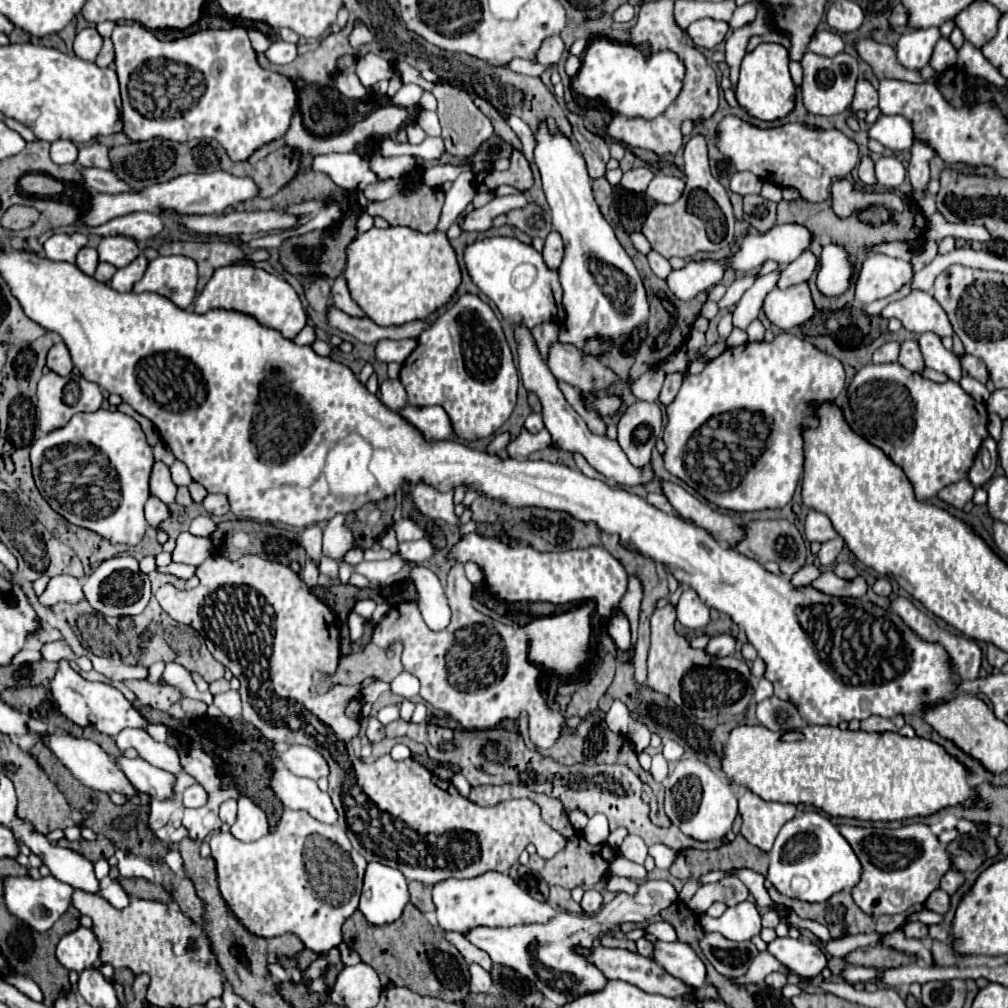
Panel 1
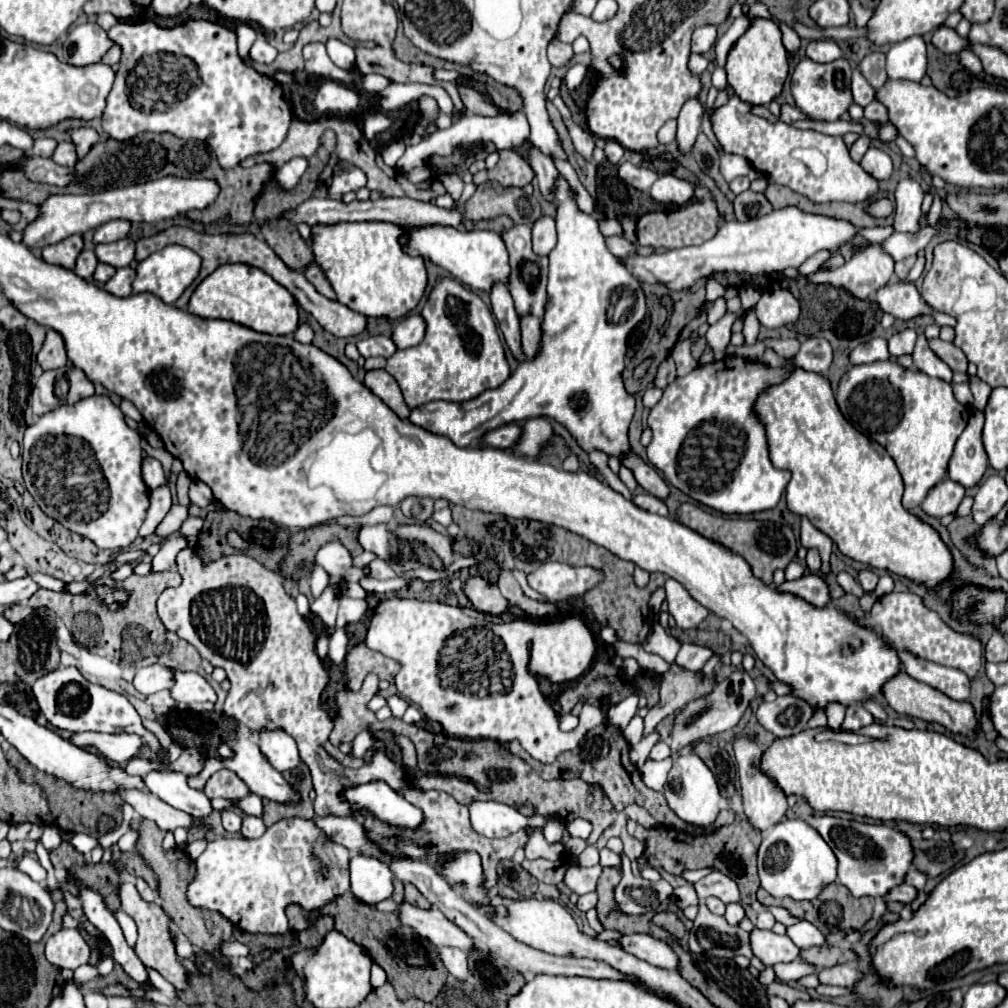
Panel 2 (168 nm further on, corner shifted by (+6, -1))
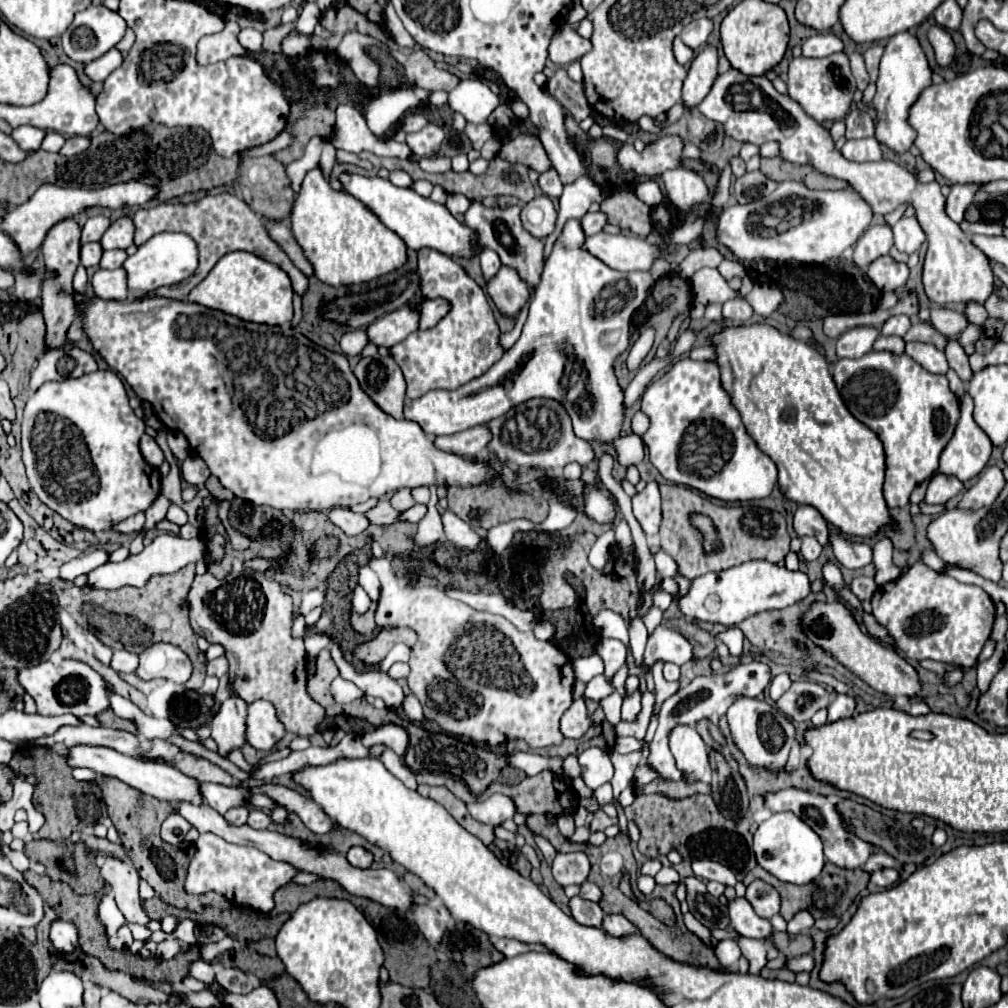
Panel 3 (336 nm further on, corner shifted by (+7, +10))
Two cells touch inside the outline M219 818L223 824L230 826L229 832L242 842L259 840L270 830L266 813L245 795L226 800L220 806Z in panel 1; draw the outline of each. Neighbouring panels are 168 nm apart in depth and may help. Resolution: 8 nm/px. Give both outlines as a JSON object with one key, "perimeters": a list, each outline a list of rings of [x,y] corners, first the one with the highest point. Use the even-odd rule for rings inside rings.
{"perimeters":[[[[239,795],[237,798],[238,814],[235,824],[230,826],[230,833],[242,842],[259,840],[268,834],[270,827],[266,816],[251,798]]],[[[228,799],[222,804],[222,806],[220,806],[219,818],[223,824],[228,824],[228,826],[235,824],[237,814],[237,799]]]]}

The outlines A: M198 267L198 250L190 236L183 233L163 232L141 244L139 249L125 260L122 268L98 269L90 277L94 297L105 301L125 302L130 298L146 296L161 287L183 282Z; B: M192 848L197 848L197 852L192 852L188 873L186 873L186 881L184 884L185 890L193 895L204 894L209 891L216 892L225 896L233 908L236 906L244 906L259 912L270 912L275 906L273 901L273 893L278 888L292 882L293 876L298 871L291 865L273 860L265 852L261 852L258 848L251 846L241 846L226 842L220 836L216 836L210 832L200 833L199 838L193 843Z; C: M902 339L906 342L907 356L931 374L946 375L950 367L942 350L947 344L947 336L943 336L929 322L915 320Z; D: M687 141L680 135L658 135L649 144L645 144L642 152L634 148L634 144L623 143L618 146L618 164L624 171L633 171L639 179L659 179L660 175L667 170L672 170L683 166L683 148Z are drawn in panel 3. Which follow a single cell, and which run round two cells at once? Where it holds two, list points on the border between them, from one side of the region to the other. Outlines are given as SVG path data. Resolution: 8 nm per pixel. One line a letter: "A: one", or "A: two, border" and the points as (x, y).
A: two, border (122, 267), (126, 275), (129, 296)
B: one
C: two, border (906, 342), (915, 340), (932, 343), (941, 350)
D: one

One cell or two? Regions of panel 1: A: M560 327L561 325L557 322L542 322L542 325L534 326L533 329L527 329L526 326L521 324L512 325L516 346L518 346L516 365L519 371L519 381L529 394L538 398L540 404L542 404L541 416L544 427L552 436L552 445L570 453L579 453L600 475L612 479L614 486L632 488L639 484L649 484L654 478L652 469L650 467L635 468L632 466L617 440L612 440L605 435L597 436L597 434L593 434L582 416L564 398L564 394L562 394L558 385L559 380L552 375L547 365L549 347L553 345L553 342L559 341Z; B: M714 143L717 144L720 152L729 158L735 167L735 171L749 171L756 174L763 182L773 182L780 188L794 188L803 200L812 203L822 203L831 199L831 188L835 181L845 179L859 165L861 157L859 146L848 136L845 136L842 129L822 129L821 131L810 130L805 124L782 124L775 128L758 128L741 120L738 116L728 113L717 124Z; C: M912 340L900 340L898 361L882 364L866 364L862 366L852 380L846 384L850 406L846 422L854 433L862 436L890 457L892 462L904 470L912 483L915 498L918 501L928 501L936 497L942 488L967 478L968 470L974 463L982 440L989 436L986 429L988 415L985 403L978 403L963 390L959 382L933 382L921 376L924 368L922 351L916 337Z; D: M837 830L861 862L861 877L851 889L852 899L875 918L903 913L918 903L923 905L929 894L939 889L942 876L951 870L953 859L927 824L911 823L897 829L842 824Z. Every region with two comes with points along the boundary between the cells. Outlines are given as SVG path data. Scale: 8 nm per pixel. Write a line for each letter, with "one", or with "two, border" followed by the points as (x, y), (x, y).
A: two, border (531, 329), (531, 336), (538, 348), (538, 352), (546, 361)
B: one
C: two, border (896, 361), (899, 361), (911, 371), (920, 373)
D: one

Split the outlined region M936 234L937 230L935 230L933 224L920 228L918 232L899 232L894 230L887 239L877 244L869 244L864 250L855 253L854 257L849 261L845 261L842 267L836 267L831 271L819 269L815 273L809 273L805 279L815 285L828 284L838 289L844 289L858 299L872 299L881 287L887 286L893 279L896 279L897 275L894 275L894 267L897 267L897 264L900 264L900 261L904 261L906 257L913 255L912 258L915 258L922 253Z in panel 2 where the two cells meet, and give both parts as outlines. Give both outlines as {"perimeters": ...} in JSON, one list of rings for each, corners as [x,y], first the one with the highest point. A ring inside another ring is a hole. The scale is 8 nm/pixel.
{"perimeters":[[[[933,224],[920,228],[918,232],[899,232],[895,231],[887,238],[878,242],[882,251],[892,257],[896,264],[904,261],[906,257],[915,258],[922,253],[932,237],[937,234]]],[[[869,244],[864,250],[855,253],[852,259],[845,261],[842,267],[836,267],[831,271],[819,269],[815,273],[809,273],[805,279],[815,285],[828,284],[838,289],[844,289],[858,299],[872,299],[881,287],[887,286],[893,279],[896,279],[894,267],[897,267],[897,264],[890,255],[884,253],[877,244]]]]}

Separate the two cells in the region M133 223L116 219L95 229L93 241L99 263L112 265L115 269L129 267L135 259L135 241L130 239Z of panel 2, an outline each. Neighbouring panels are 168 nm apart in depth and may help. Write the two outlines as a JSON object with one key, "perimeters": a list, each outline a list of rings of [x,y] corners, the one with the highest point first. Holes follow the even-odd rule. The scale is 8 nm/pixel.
{"perimeters":[[[[124,219],[108,221],[108,223],[104,223],[104,225],[100,225],[100,227],[95,229],[93,241],[95,244],[119,241],[119,239],[129,237],[132,232],[132,226],[132,222]]],[[[130,237],[119,239],[113,243],[95,244],[95,254],[99,263],[112,265],[115,269],[129,267],[135,259],[135,241]]]]}

